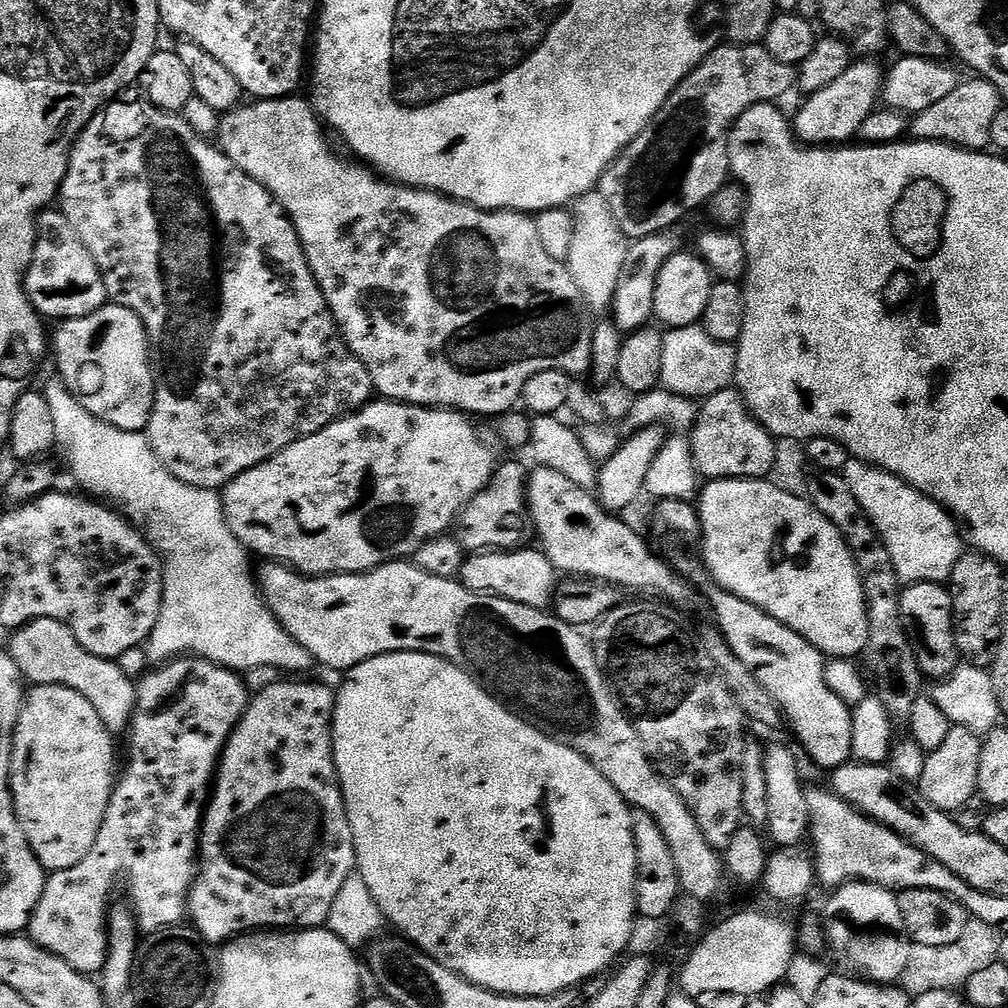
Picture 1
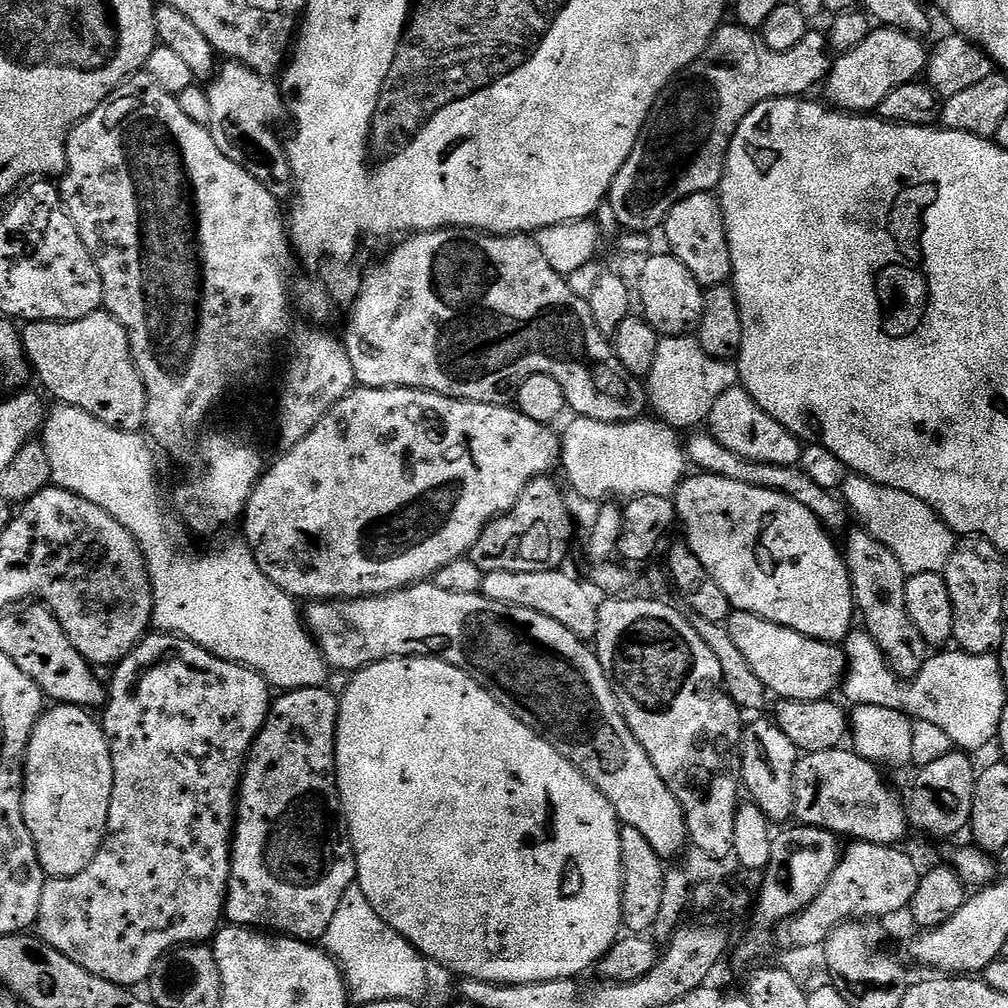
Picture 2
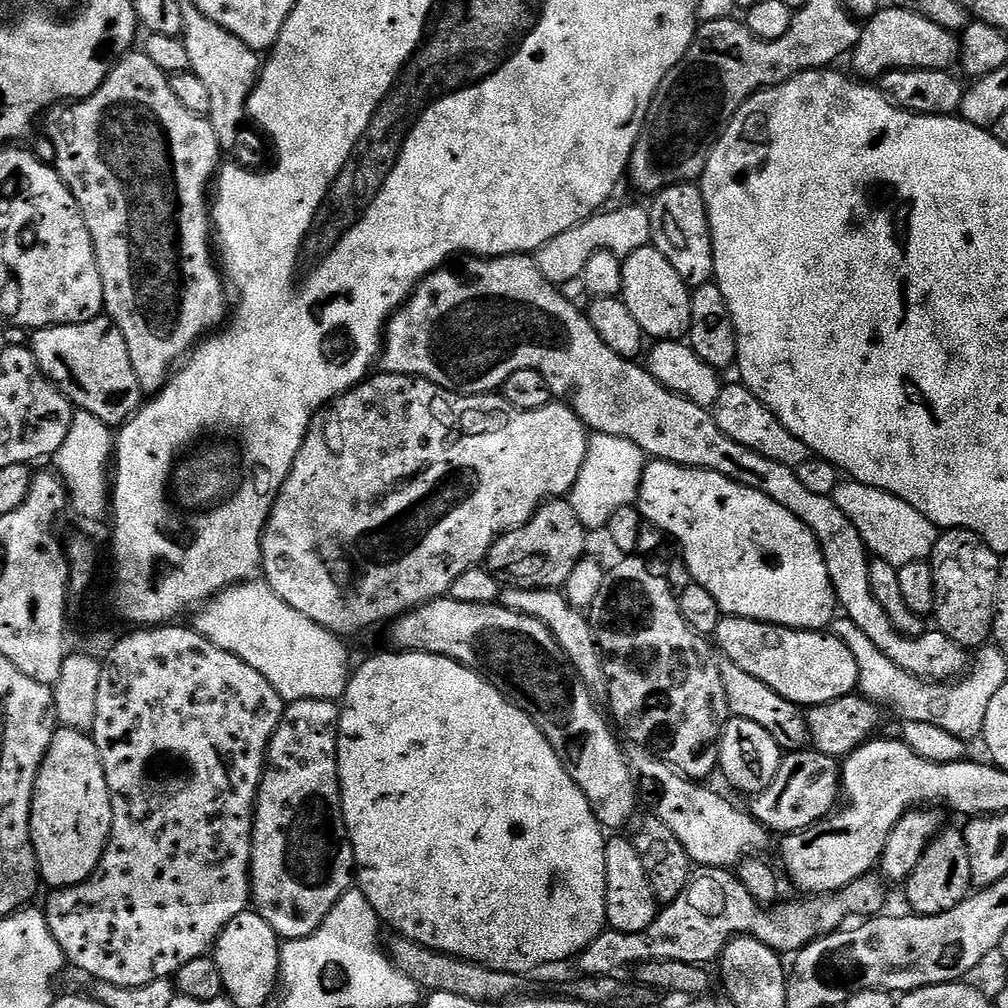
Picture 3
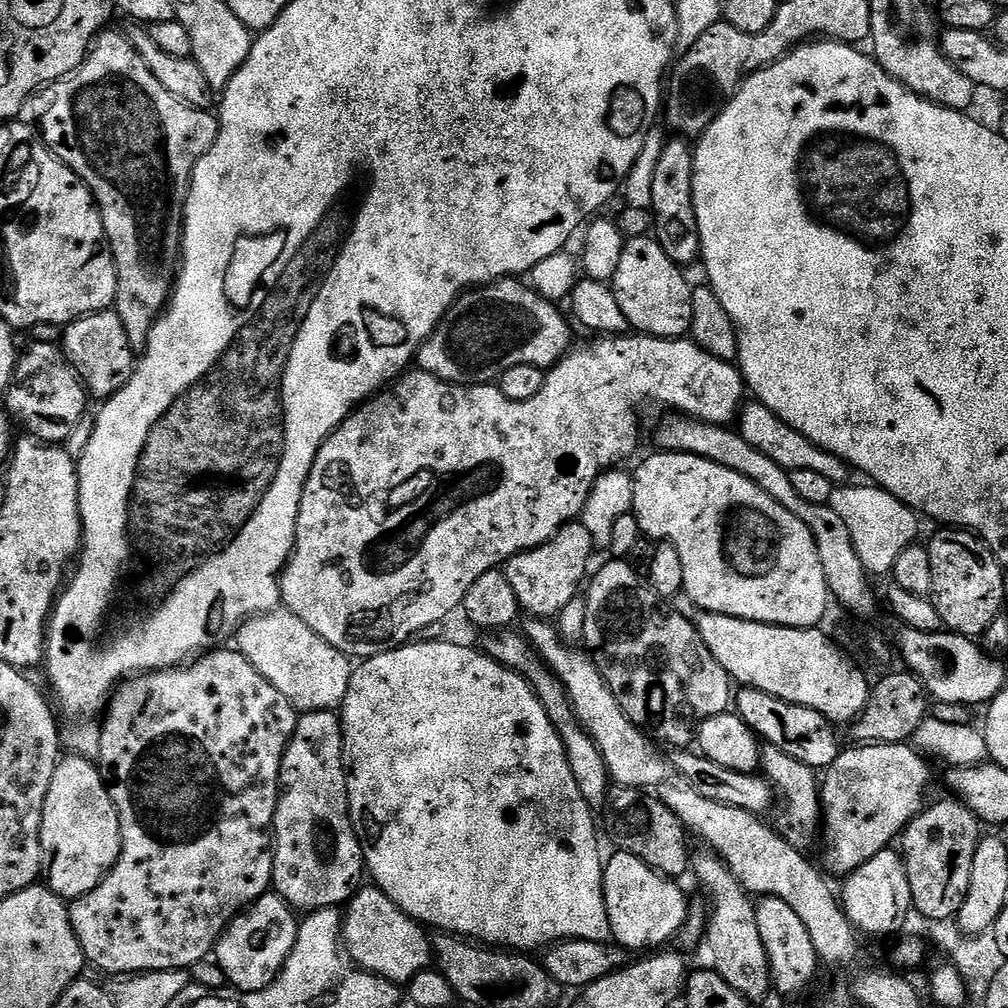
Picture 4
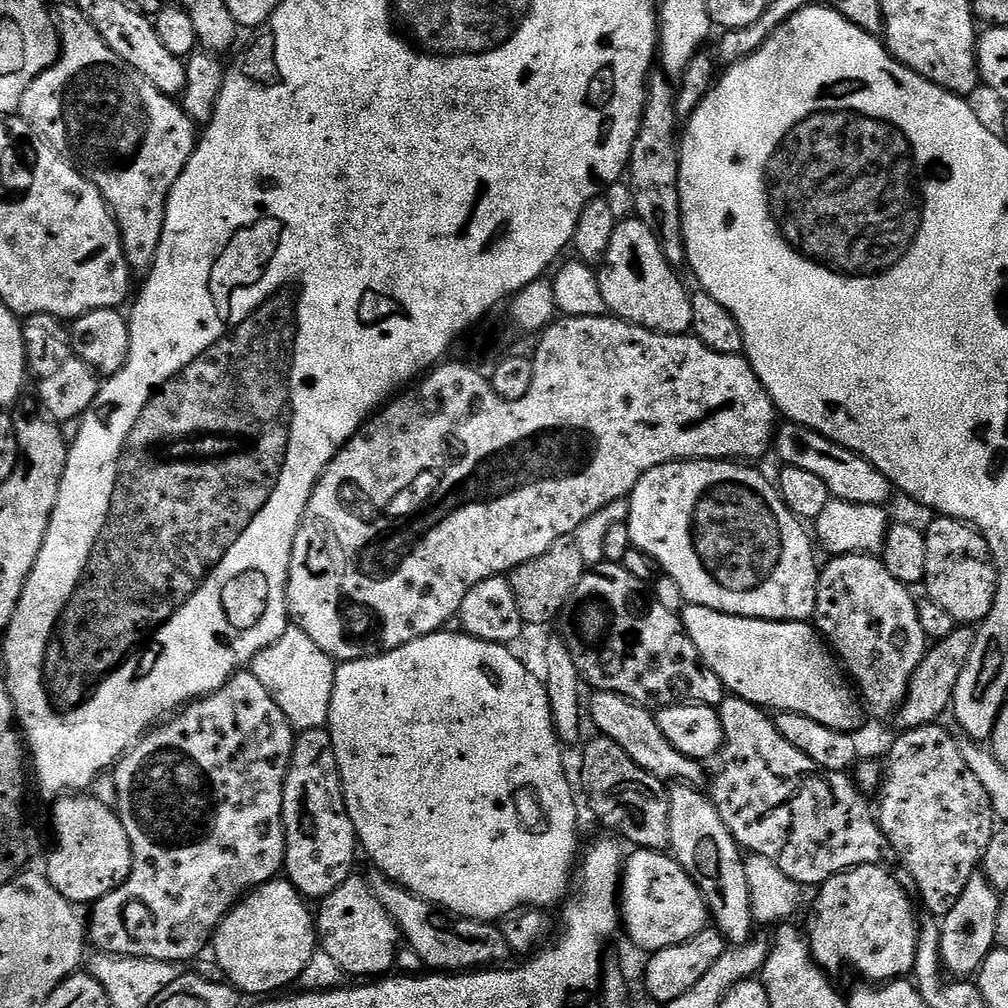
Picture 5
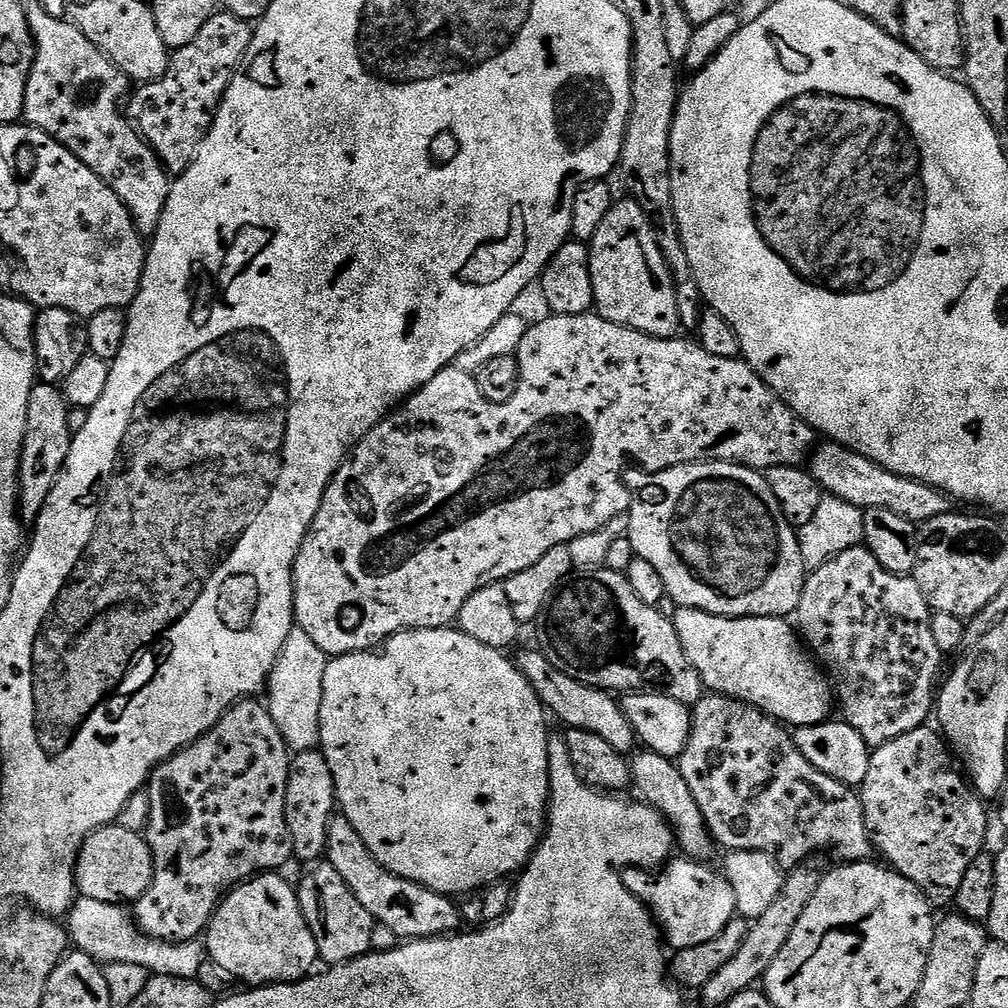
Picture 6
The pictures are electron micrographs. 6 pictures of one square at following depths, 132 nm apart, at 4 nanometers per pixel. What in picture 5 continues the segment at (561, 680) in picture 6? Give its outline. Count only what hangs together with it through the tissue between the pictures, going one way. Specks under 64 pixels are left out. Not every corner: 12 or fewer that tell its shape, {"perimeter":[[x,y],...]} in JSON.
{"perimeter":[[593,691],[595,731],[665,782],[703,785],[705,765],[674,750],[649,709]]}

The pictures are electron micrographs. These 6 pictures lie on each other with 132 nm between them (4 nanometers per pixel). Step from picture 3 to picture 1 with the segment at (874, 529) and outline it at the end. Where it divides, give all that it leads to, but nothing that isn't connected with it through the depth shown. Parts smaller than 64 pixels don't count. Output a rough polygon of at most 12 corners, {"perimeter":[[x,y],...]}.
{"perimeter":[[855,458],[842,475],[901,585],[951,581],[956,521]]}

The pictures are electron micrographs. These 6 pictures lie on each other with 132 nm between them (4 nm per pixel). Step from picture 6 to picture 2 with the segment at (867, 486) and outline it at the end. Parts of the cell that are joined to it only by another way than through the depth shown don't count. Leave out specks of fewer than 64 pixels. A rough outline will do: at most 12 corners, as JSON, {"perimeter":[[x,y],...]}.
{"perimeter":[[742,386],[717,398],[706,428],[747,460],[799,465],[800,437]]}

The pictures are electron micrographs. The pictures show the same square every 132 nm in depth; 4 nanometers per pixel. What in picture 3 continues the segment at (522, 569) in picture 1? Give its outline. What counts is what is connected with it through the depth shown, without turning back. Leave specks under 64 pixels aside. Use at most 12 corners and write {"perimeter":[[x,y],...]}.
{"perimeter":[[505,587],[499,603],[538,618],[593,693],[604,654],[592,621],[555,588]]}

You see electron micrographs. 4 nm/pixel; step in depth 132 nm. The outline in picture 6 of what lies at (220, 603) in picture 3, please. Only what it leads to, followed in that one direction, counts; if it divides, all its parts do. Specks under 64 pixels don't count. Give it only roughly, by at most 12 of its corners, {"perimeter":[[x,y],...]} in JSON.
{"perimeter":[[294,626],[266,703],[293,753],[320,746],[330,657]]}

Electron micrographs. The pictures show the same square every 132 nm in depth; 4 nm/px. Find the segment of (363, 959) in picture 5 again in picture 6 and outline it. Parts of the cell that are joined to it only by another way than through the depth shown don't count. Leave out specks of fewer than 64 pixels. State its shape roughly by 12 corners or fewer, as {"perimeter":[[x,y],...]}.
{"perimeter":[[320,862],[298,883],[317,957],[373,951],[376,926],[342,874]]}

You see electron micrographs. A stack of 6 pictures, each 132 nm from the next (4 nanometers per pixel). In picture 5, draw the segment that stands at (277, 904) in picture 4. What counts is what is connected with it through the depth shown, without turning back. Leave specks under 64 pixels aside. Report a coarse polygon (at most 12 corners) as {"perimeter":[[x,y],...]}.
{"perimeter":[[286,878],[248,893],[210,941],[245,997],[295,985],[318,950]]}

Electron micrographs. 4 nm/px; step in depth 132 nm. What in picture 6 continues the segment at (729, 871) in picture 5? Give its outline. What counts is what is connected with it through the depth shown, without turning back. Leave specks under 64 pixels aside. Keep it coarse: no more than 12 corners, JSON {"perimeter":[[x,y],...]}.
{"perimeter":[[647,750],[634,788],[668,821],[679,851],[711,861],[708,829],[679,763]]}

